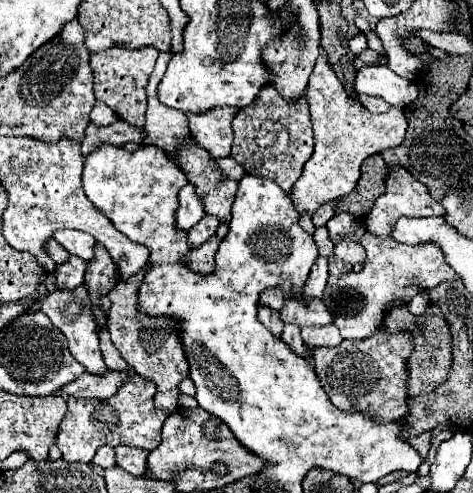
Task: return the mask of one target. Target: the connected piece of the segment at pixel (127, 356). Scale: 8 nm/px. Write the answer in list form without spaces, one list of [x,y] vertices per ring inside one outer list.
[[[146,266],[130,276],[128,280],[122,280],[116,284],[116,288],[108,294],[112,308],[108,316],[108,332],[112,336],[114,346],[120,350],[122,358],[138,370],[142,378],[148,378],[156,382],[156,396],[154,402],[158,408],[172,412],[178,408],[178,384],[188,378],[190,366],[186,360],[186,352],[182,350],[182,340],[180,340],[180,322],[176,318],[166,318],[166,316],[148,316],[138,310],[138,286],[142,284],[142,278],[146,276]]]

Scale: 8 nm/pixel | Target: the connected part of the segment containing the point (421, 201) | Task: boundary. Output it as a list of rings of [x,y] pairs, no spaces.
[[[390,164],[386,168],[384,184],[386,184],[386,192],[374,202],[374,208],[366,218],[368,232],[372,232],[376,236],[390,236],[392,224],[400,216],[442,216],[444,214],[444,208],[428,194],[426,186],[422,182],[418,182],[412,174],[408,174],[408,170],[402,168],[402,166]]]

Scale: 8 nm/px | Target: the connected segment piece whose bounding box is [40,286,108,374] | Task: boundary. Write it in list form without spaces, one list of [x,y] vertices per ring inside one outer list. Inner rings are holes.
[[[78,286],[76,290],[56,290],[56,292],[52,292],[48,298],[42,300],[40,310],[48,314],[50,322],[58,330],[62,330],[62,334],[68,340],[68,348],[70,348],[72,356],[86,368],[86,372],[90,372],[90,374],[106,374],[108,372],[108,368],[102,360],[102,354],[100,354],[98,334],[96,334],[98,330],[96,330],[96,324],[94,324],[92,302],[90,302],[86,286]]]

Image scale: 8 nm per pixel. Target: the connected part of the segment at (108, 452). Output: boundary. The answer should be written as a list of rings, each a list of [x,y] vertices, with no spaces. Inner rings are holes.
[[[102,446],[102,448],[98,448],[98,452],[96,452],[96,456],[94,456],[94,460],[92,460],[96,466],[100,466],[100,468],[112,468],[112,466],[116,466],[116,462],[114,462],[114,448],[110,448],[110,446]]]

